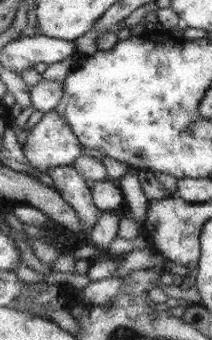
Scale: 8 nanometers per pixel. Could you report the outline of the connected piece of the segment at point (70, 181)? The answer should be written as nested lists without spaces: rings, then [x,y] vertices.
[[[72,165],[49,167],[47,174],[52,179],[53,188],[75,209],[83,227],[93,229],[102,212],[93,202],[91,188]]]

